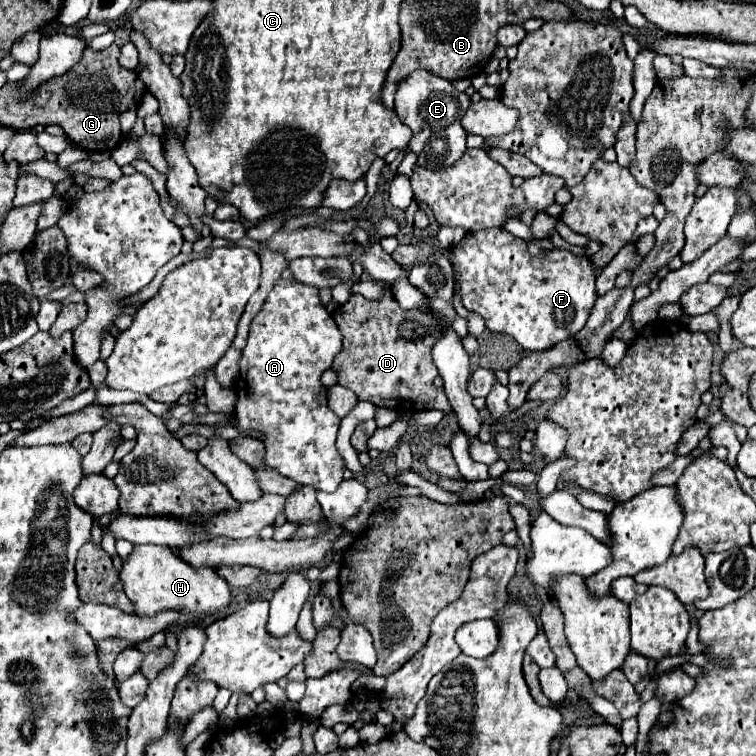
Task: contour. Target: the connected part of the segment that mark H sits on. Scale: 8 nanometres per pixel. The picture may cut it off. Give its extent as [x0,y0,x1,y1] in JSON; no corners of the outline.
[119,545,233,617]

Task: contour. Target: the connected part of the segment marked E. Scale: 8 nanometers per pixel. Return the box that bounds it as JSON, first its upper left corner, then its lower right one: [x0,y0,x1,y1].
[395,71,471,171]

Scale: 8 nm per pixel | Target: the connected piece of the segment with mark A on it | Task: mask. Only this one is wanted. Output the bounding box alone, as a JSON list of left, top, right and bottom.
[235,279,345,491]

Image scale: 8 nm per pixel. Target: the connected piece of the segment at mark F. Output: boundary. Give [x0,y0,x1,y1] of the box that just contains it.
[451,227,595,351]

